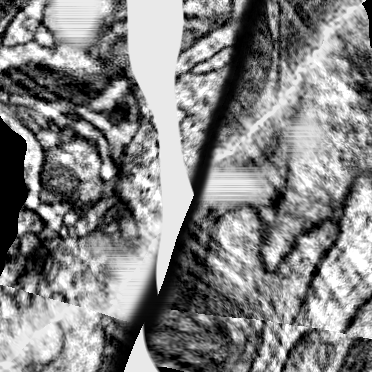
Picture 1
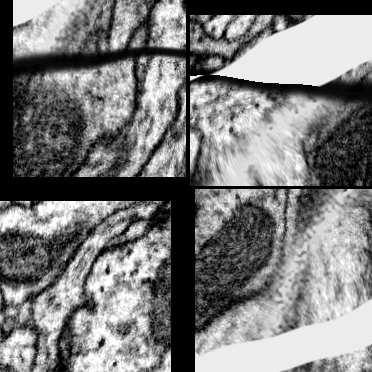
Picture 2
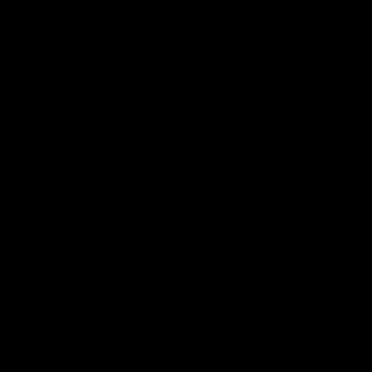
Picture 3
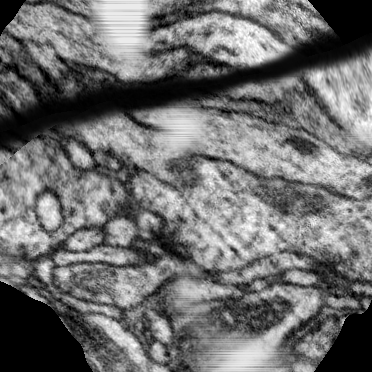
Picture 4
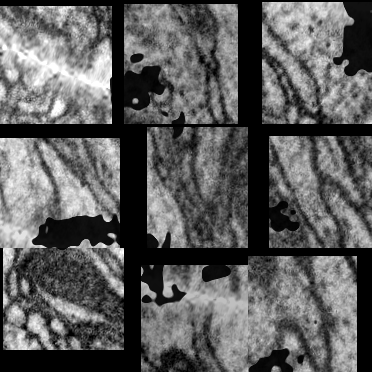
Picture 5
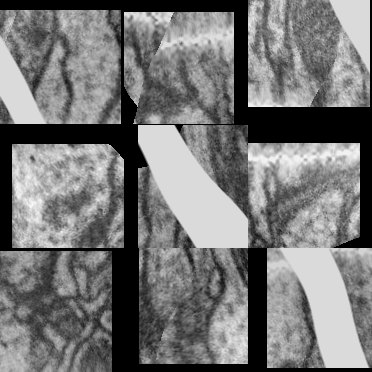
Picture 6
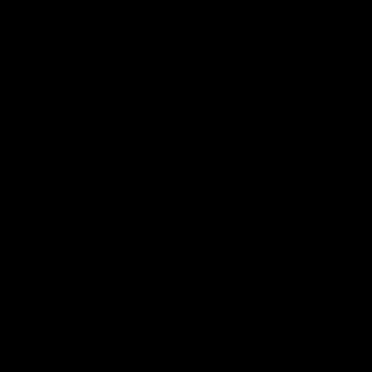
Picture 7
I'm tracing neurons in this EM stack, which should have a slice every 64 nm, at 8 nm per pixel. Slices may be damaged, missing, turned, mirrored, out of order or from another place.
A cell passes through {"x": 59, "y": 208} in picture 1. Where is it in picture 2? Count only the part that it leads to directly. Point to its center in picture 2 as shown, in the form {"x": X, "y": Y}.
{"x": 53, "y": 307}

